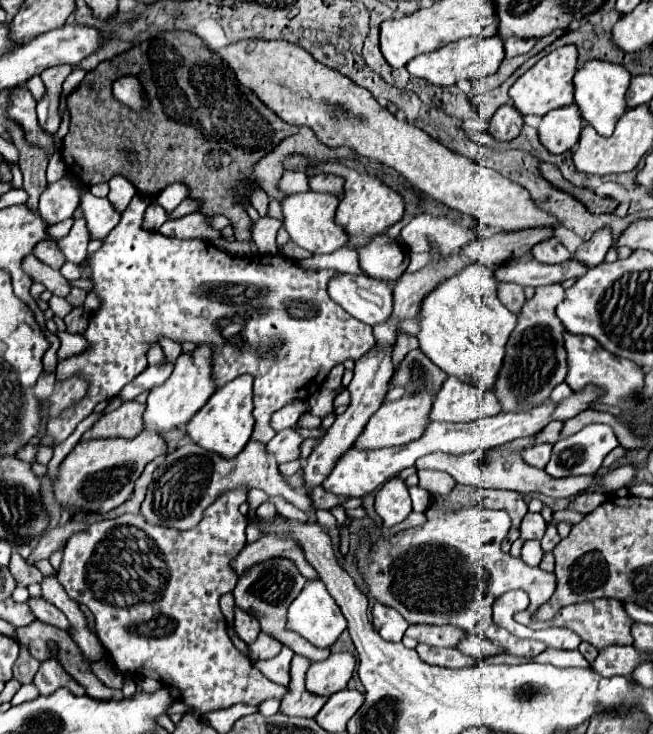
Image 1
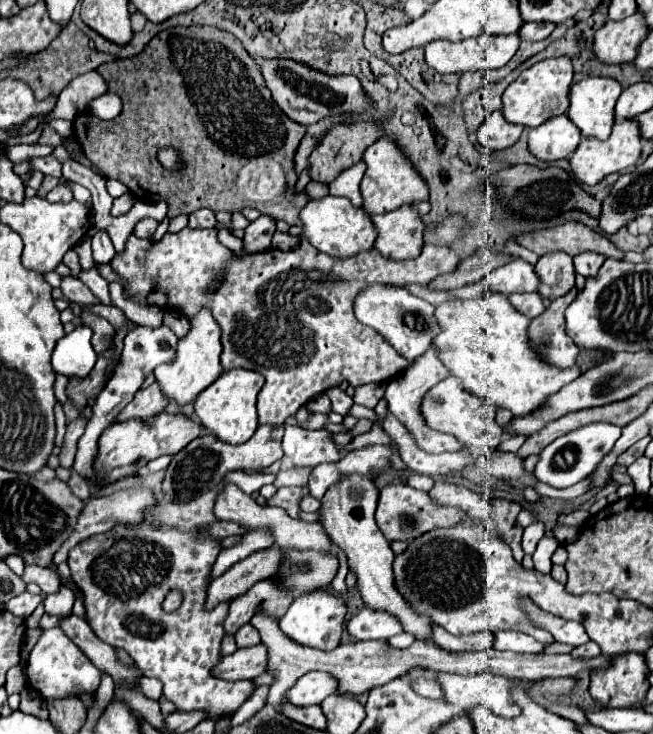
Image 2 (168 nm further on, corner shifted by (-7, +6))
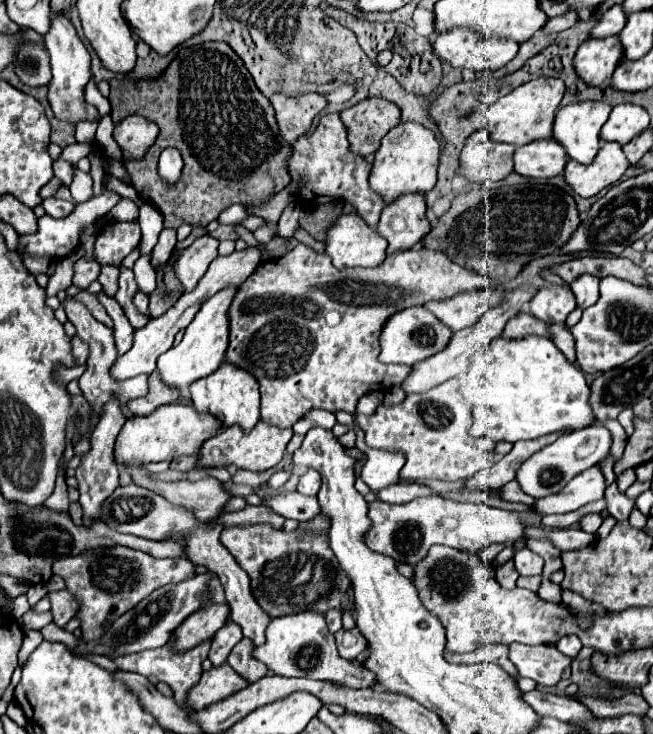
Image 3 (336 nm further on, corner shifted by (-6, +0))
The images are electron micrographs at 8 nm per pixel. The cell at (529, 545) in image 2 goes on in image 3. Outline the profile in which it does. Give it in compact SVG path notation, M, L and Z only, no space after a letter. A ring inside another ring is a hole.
M526 546L514 554L514 564L520 576L532 576L542 572L542 558L532 554L532 550L528 550Z

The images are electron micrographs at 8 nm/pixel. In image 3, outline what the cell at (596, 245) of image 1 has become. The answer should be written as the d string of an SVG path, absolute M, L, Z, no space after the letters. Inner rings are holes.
M582 274L574 282L570 282L570 288L572 288L572 292L578 300L578 306L588 308L598 300L598 296L600 296L598 294L598 284L600 284L600 280L592 274Z

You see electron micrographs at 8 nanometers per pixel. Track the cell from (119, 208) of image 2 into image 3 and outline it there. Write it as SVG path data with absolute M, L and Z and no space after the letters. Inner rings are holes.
M110 220L100 236L96 238L94 256L100 264L118 264L122 262L140 242L138 222L116 222Z

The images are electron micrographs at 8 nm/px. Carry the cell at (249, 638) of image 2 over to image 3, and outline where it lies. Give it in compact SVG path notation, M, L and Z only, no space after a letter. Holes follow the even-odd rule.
M242 638L242 640L232 648L232 652L230 652L228 660L226 660L226 662L228 662L240 676L244 676L248 682L256 682L256 680L260 680L262 676L268 674L268 668L266 668L260 660L256 660L256 658L252 656L254 648L256 648L256 646L254 646L252 640Z

